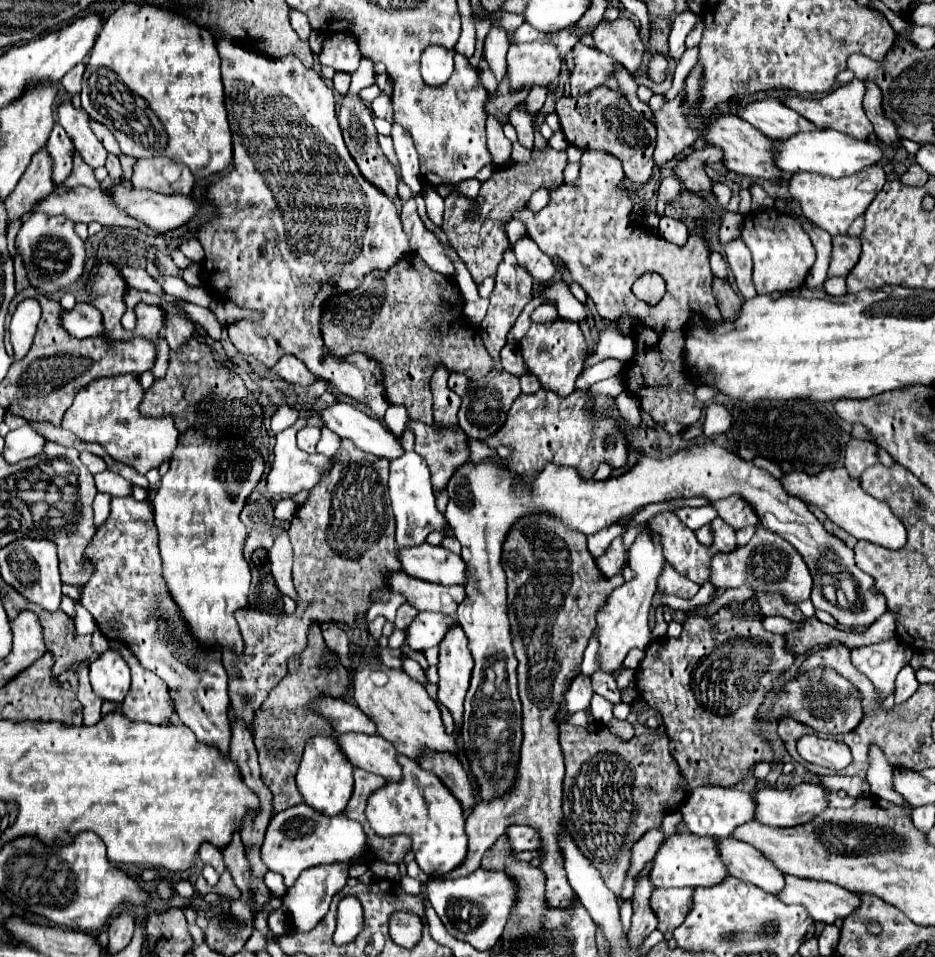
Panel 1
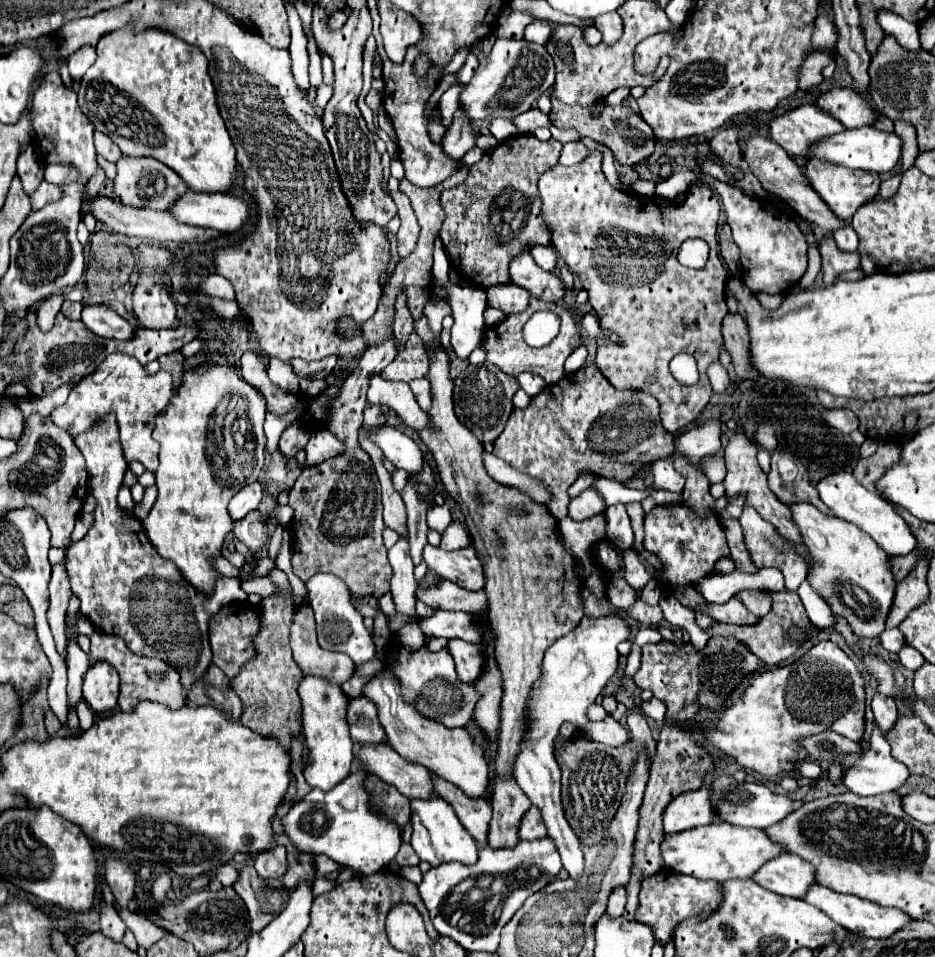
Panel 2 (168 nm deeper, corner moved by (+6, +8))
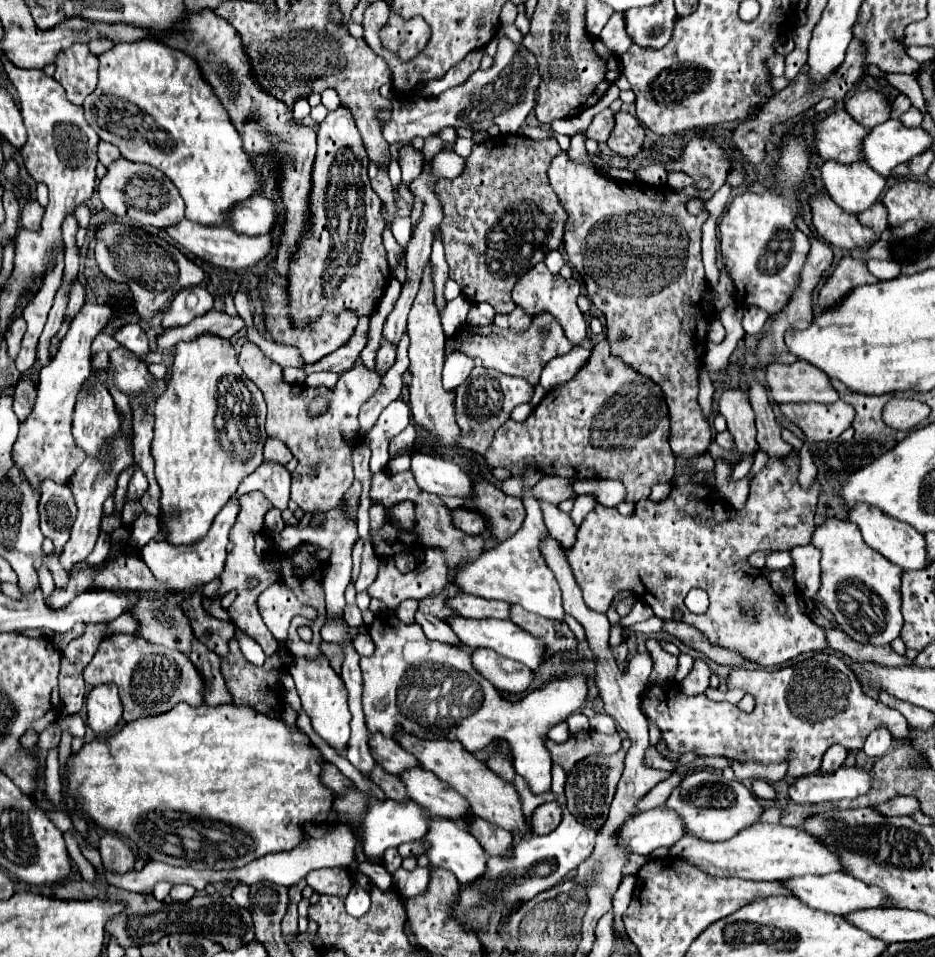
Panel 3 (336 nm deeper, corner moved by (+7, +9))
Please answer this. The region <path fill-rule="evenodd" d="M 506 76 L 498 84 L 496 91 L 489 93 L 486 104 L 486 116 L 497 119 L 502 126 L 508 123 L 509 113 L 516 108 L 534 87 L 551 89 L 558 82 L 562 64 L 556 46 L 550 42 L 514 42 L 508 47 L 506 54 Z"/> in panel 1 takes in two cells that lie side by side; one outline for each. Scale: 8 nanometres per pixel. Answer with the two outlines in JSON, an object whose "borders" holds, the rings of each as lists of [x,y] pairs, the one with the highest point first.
{"borders":[[[[514,42],[506,54],[508,92],[534,87],[551,89],[558,82],[562,64],[556,46],[550,42]]],[[[505,77],[498,84],[496,91],[489,93],[486,104],[486,116],[497,119],[502,126],[508,123],[509,113],[516,108],[530,90],[521,90],[521,92],[508,92],[508,79]]]]}

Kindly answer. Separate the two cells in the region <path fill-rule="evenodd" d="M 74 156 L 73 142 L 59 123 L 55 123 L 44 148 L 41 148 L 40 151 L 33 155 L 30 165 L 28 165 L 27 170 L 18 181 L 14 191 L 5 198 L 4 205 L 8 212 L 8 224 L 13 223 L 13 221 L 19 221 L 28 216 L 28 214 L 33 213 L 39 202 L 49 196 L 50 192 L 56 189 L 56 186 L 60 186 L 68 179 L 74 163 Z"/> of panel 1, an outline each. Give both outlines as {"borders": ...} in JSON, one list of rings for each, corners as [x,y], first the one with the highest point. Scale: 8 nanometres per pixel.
{"borders":[[[[55,123],[53,130],[50,131],[50,137],[44,145],[49,158],[52,159],[52,180],[56,186],[60,186],[68,179],[71,174],[72,165],[74,163],[73,142],[60,127],[59,123]]],[[[41,148],[33,155],[30,165],[18,181],[14,191],[5,198],[4,205],[8,212],[8,224],[33,213],[36,205],[56,189],[56,184],[52,180],[52,166],[52,159],[49,158],[45,148]]]]}

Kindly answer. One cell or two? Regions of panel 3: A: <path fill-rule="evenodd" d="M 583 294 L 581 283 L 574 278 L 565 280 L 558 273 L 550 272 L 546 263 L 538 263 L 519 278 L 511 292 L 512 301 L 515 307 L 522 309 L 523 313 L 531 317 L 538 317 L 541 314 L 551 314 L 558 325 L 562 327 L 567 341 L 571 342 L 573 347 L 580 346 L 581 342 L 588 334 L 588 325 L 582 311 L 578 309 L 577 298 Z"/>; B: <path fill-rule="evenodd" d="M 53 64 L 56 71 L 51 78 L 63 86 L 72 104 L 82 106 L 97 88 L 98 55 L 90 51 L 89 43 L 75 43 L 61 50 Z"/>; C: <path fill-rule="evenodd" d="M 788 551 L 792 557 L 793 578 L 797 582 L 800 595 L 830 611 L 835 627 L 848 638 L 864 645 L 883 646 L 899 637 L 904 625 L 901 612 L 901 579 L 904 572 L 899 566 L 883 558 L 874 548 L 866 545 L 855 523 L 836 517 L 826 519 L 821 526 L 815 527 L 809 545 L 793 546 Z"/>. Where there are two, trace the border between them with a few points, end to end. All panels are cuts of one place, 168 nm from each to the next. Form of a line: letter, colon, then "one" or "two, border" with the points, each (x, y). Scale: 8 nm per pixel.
A: one
B: one
C: two, border (811, 544), (817, 547), (820, 552), (820, 583), (814, 595), (815, 601)

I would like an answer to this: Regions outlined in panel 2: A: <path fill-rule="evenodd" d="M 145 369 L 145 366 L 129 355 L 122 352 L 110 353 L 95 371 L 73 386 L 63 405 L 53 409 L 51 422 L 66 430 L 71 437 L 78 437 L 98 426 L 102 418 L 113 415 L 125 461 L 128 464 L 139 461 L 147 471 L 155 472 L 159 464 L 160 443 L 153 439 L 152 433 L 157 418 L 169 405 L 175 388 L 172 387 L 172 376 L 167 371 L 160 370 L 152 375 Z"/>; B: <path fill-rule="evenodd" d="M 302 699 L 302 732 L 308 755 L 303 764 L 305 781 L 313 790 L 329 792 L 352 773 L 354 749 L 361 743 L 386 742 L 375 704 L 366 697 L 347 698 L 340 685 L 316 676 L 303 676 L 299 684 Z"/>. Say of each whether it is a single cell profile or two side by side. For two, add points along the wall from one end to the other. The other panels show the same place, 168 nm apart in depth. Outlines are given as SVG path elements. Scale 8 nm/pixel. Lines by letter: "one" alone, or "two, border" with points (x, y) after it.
A: one
B: two, border (348, 698), (344, 708), (344, 716), (347, 723), (347, 733), (356, 745)

